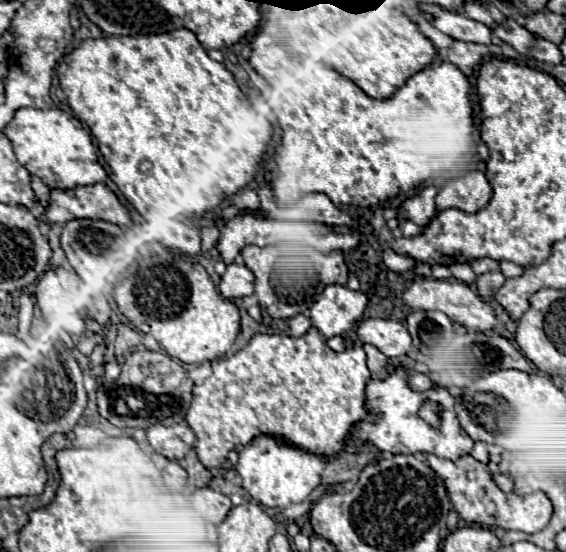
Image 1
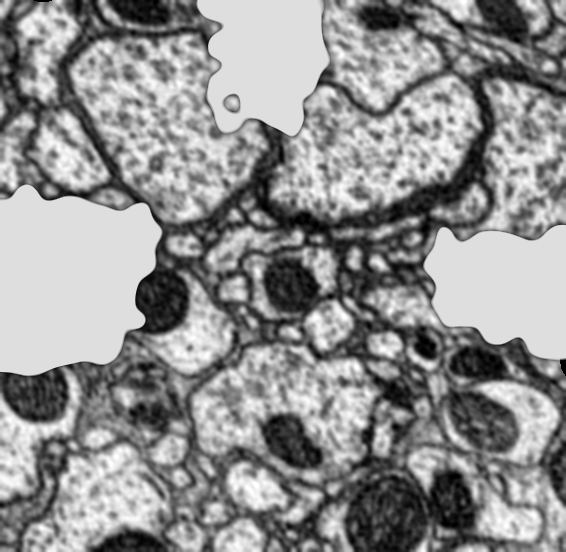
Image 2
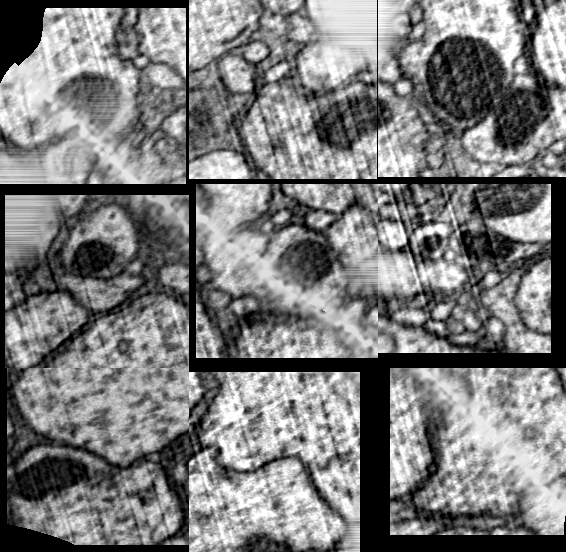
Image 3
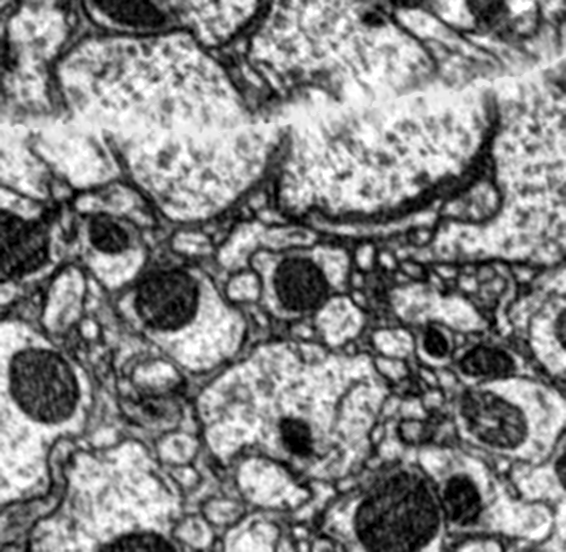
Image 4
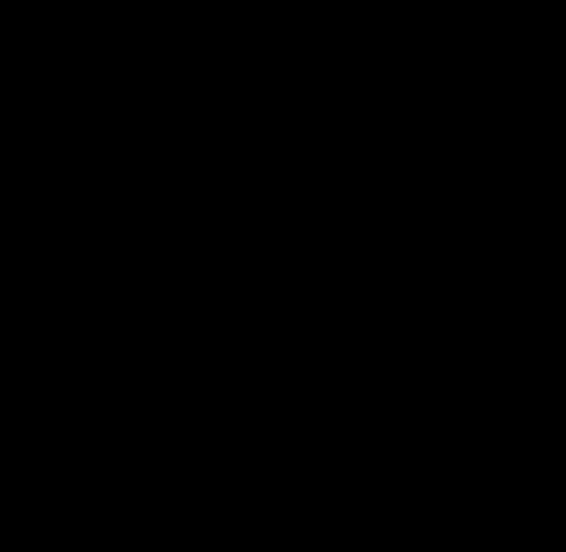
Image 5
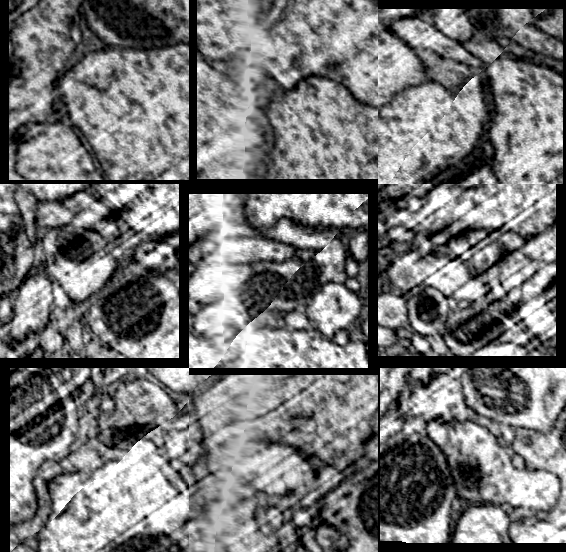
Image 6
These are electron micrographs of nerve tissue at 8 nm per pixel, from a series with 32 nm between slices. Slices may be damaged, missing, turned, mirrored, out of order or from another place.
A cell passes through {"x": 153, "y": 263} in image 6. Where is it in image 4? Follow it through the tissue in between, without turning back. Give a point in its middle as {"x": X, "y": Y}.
{"x": 192, "y": 243}

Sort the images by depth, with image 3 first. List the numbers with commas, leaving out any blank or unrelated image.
3, 2, 4, 6, 1

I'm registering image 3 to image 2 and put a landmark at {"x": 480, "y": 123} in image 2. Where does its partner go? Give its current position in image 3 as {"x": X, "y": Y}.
{"x": 425, "y": 461}

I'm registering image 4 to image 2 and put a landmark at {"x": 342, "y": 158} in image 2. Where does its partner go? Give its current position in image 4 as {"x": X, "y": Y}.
{"x": 352, "y": 156}

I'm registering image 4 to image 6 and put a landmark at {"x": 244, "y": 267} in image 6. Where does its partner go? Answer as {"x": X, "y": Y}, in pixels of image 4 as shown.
{"x": 277, "y": 253}

